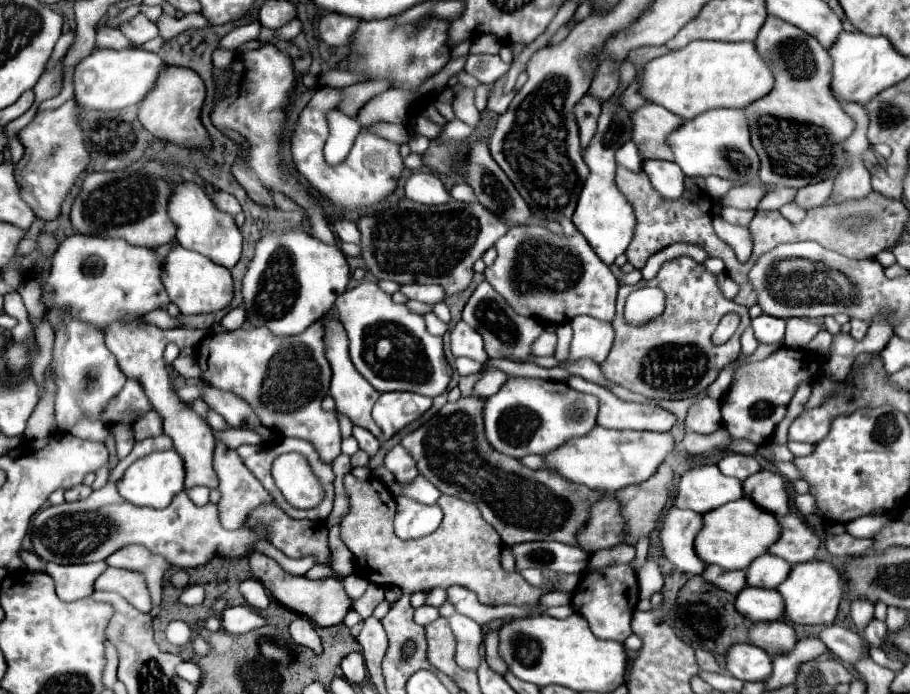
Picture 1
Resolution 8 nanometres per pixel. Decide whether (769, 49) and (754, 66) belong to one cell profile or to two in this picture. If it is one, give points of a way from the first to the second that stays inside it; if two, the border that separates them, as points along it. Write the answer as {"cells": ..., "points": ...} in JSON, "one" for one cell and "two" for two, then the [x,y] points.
{"cells":"two","points":[[743,109],[748,104],[767,96],[775,84],[772,71],[769,65],[765,63],[765,60],[762,60],[762,57],[756,50],[755,43]]}

